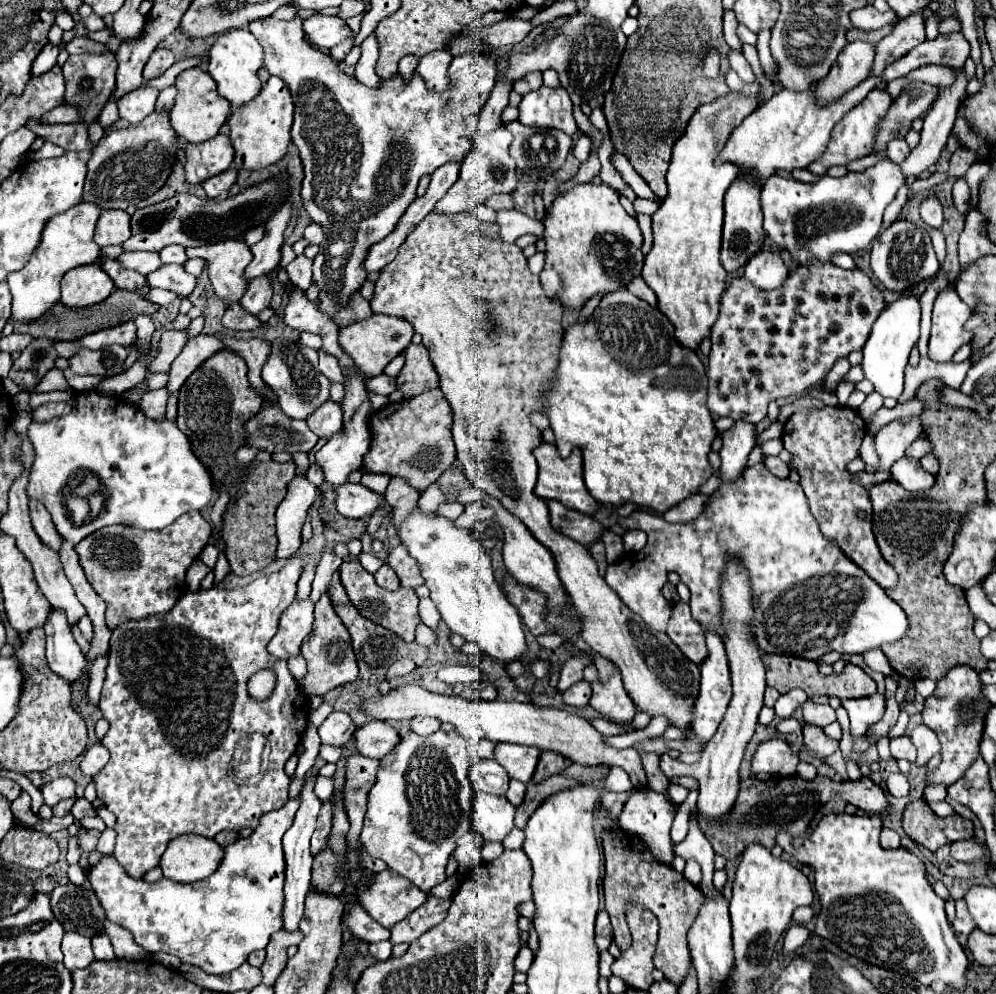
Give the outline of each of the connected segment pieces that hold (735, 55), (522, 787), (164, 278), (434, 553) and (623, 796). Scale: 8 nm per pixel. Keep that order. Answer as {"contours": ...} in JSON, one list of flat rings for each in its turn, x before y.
{"contours":[[[730,50,728,52,728,62,730,62,730,68,738,72,738,76,744,80,744,82,752,82,754,80,754,72,748,64,748,60,744,58,744,54,740,50]],[[510,780,510,788,508,788,508,792,506,792,506,798,508,798,514,806,518,806,518,804,522,802,522,798,524,798,524,792,526,792,526,784,516,782,516,780]],[[166,264,160,270,154,270,152,274,146,274,146,282,152,288,174,290,178,296,184,296,184,298,196,286,196,278,192,278,192,274,188,274,184,270,184,266,178,266,178,264]],[[420,506,396,528,396,536,408,554,418,560,424,584,442,620,454,634,476,642,482,652,500,660,518,660,526,654,526,638,516,608,508,602,492,572,488,550,478,542,474,530,458,528,454,520,432,512,424,514]],[[632,788,632,790,629,790,628,792,624,793,608,792,603,795,601,803,607,809,609,809,616,817,619,817,626,800,628,800,630,794,632,794,634,790,639,790,639,789]]]}

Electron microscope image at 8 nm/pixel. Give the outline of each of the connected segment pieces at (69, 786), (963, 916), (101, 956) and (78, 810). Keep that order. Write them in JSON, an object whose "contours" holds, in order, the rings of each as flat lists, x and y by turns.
{"contours":[[[70,778,52,780,52,782,48,782,48,784,44,786,42,796,44,796,44,802,46,802,48,806,54,806,54,804,58,804,60,800,66,800,66,798,76,796,76,784,74,784,74,780,70,780]],[[956,900,956,918,952,922,952,928,954,928,954,932,964,934,964,936,968,936,976,928,976,924,974,924,964,900]],[[106,934,92,938,92,950,94,950,94,960,98,960,98,962,110,962,114,958,112,944]],[[76,798,76,804,74,804,74,808,72,808,72,816,76,818,76,820,80,820,80,818,84,818,84,816,94,816,96,814,96,810,92,808,92,804,86,800,86,798]]]}

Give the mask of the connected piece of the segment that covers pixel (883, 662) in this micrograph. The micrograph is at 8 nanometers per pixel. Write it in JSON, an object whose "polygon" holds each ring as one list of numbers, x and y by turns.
{"polygon":[[868,650,868,652,864,652,864,662,872,668,872,670,876,670,876,672,882,672,884,676,892,676,892,674,896,674,892,668,890,668,890,662,888,662,888,658,882,654,882,650]]}

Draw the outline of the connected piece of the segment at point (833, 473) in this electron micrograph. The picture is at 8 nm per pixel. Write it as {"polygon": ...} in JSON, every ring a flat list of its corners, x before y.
{"polygon":[[822,406,822,408,800,408,784,426,784,448,794,454,790,466,800,472,800,486,810,502,810,510,820,524,822,534,828,540,836,540,840,548,850,556,866,574,876,580,884,590,898,586,896,570,884,560,872,534,872,506,868,492,862,486,850,482,846,464,858,458,860,442,866,434,866,424,856,410]]}

